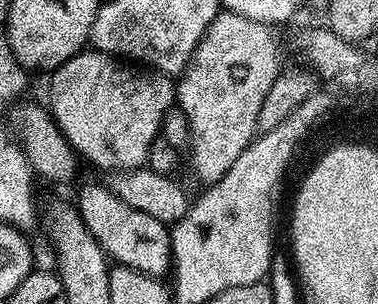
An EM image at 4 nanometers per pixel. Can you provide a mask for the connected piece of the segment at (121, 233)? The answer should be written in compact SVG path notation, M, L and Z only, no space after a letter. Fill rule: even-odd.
M103 183L82 185L74 199L74 207L109 261L125 264L147 276L164 278L169 275L172 267L169 225L158 222L158 218L150 218L150 214L142 214L142 210L134 210L134 206L126 206L126 202Z

